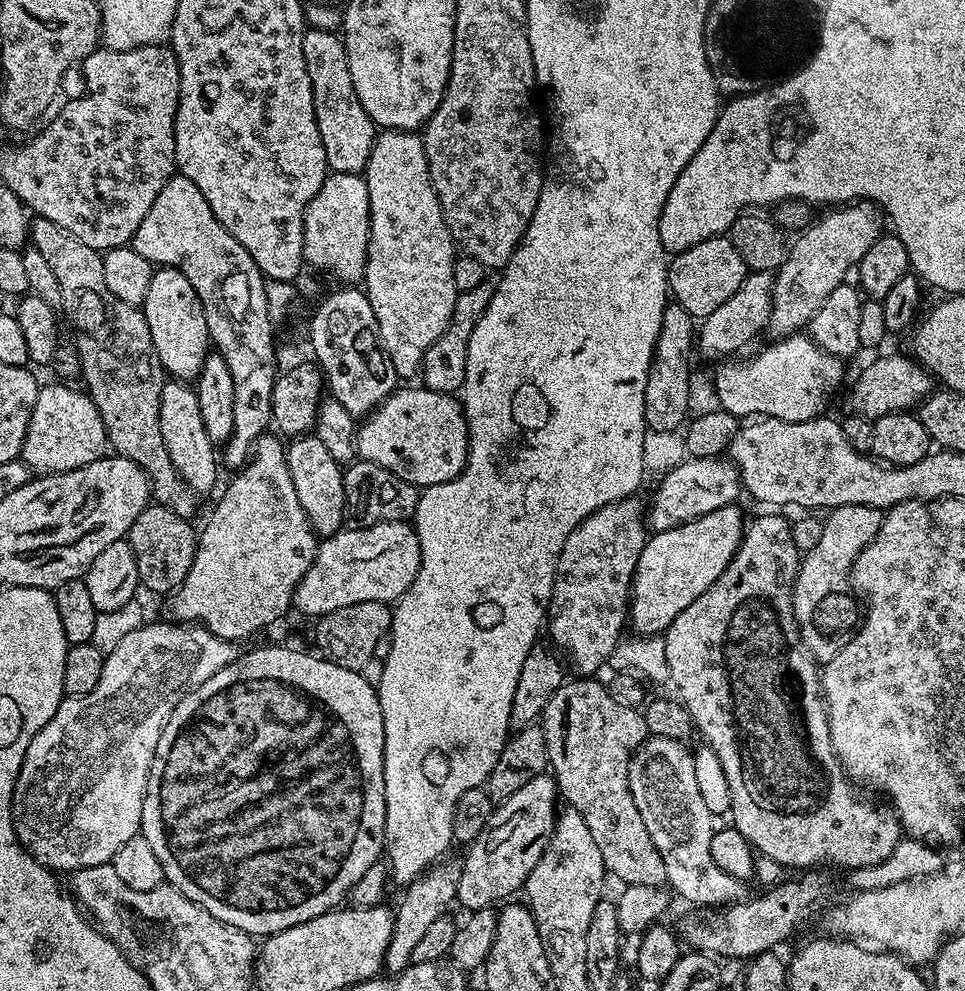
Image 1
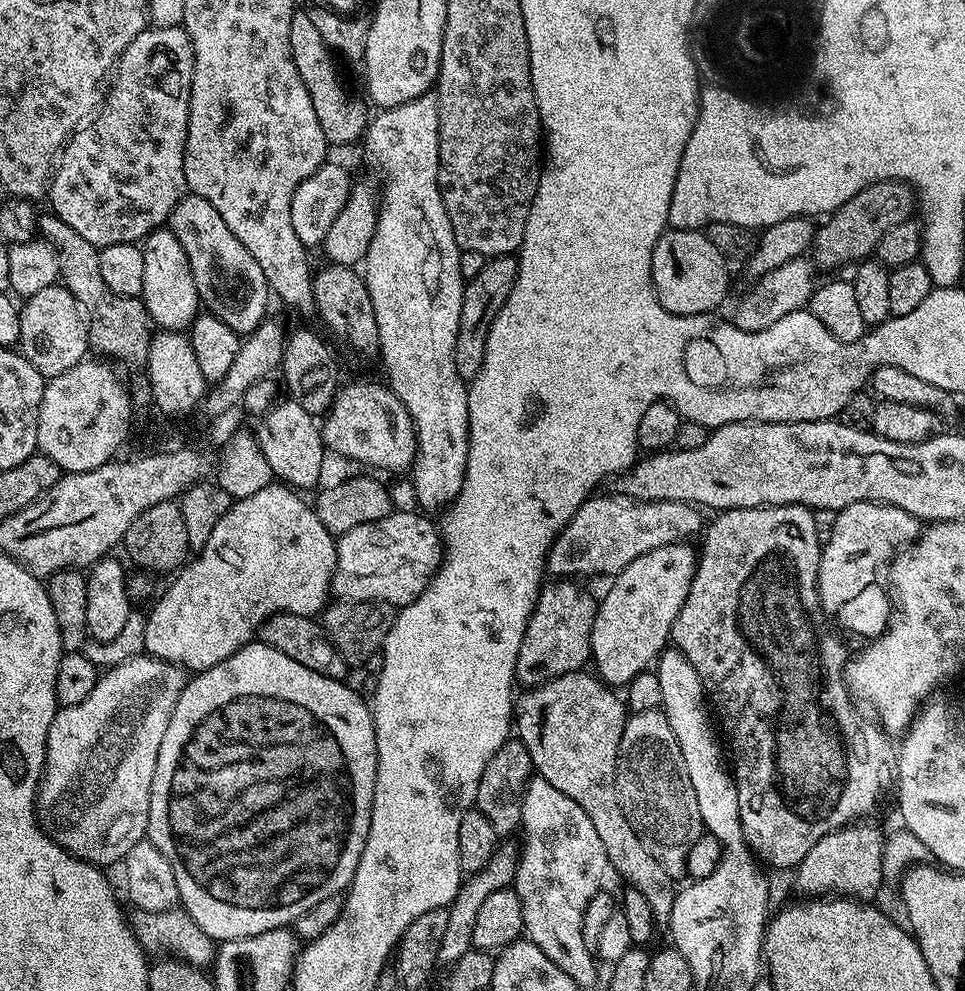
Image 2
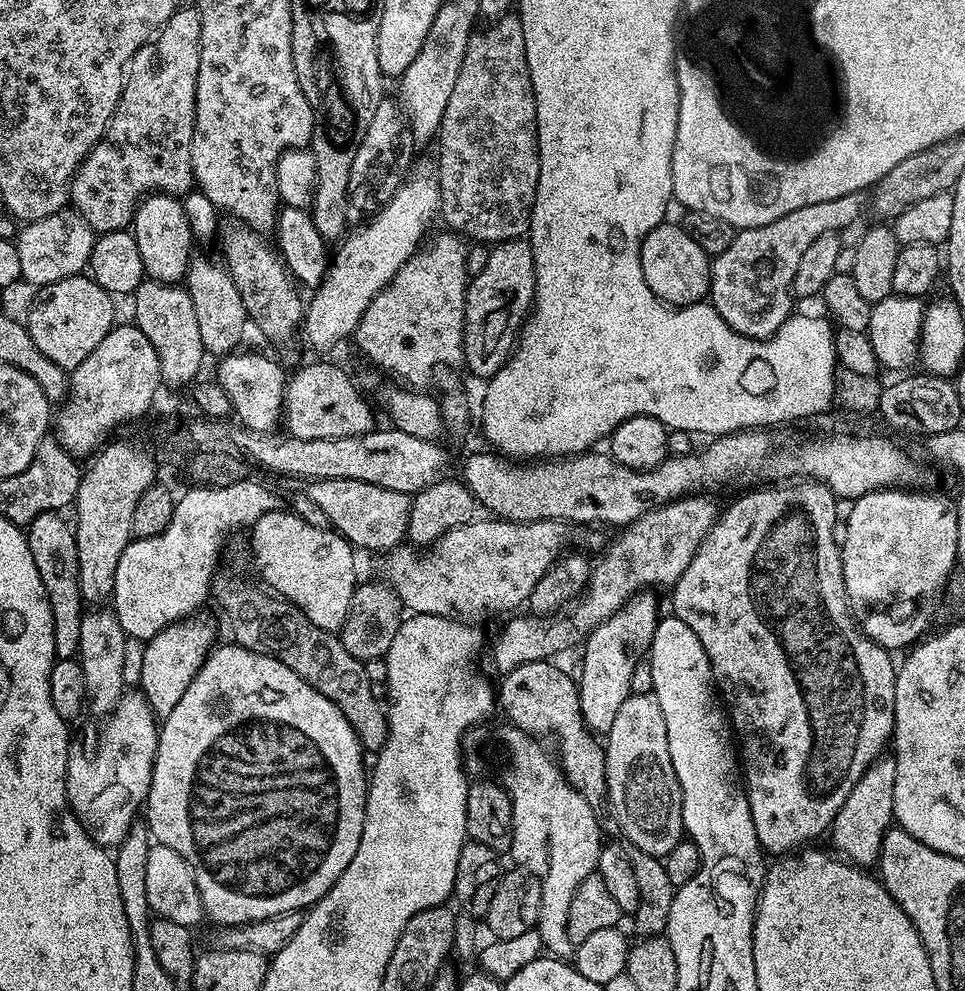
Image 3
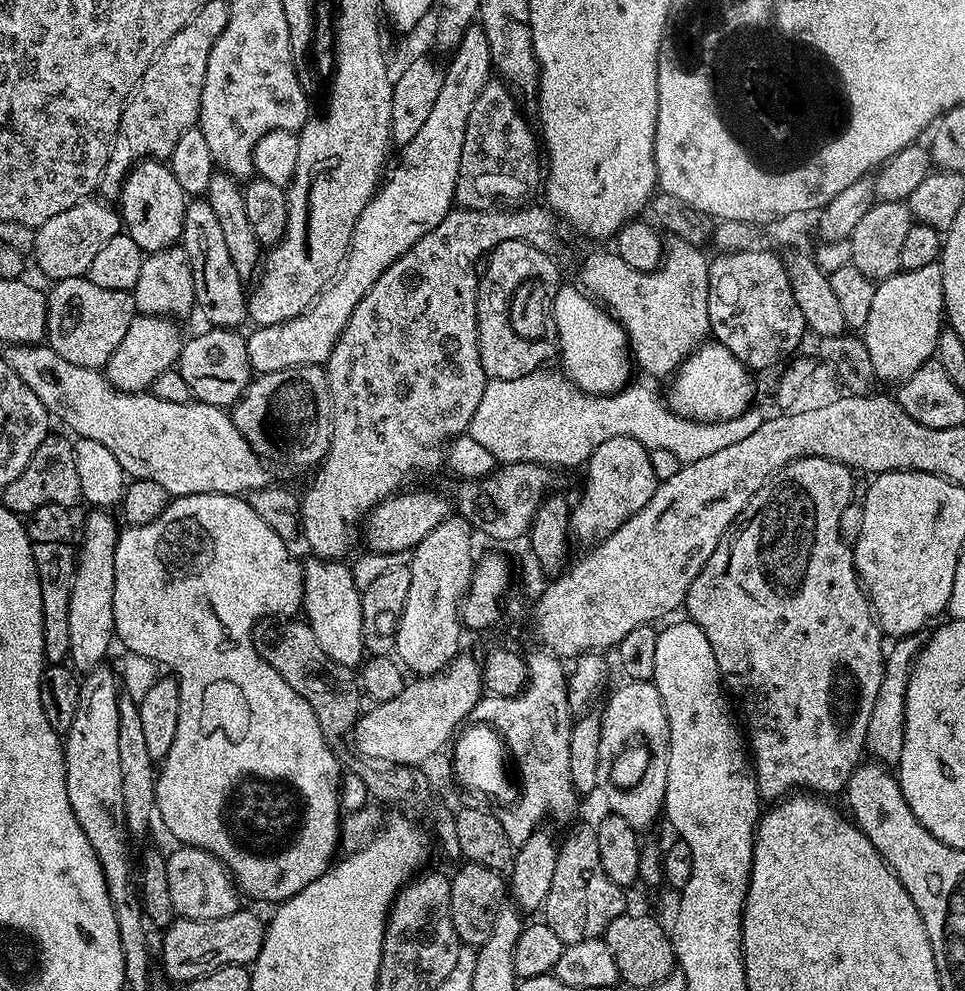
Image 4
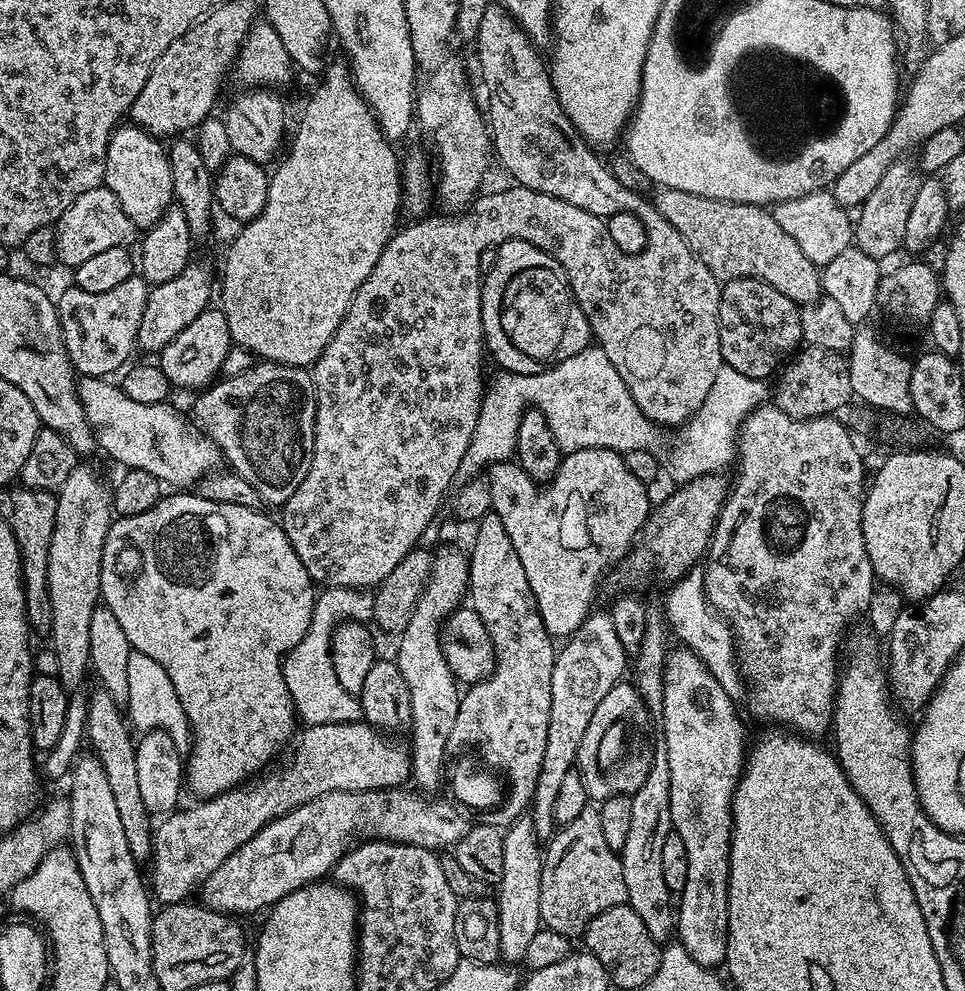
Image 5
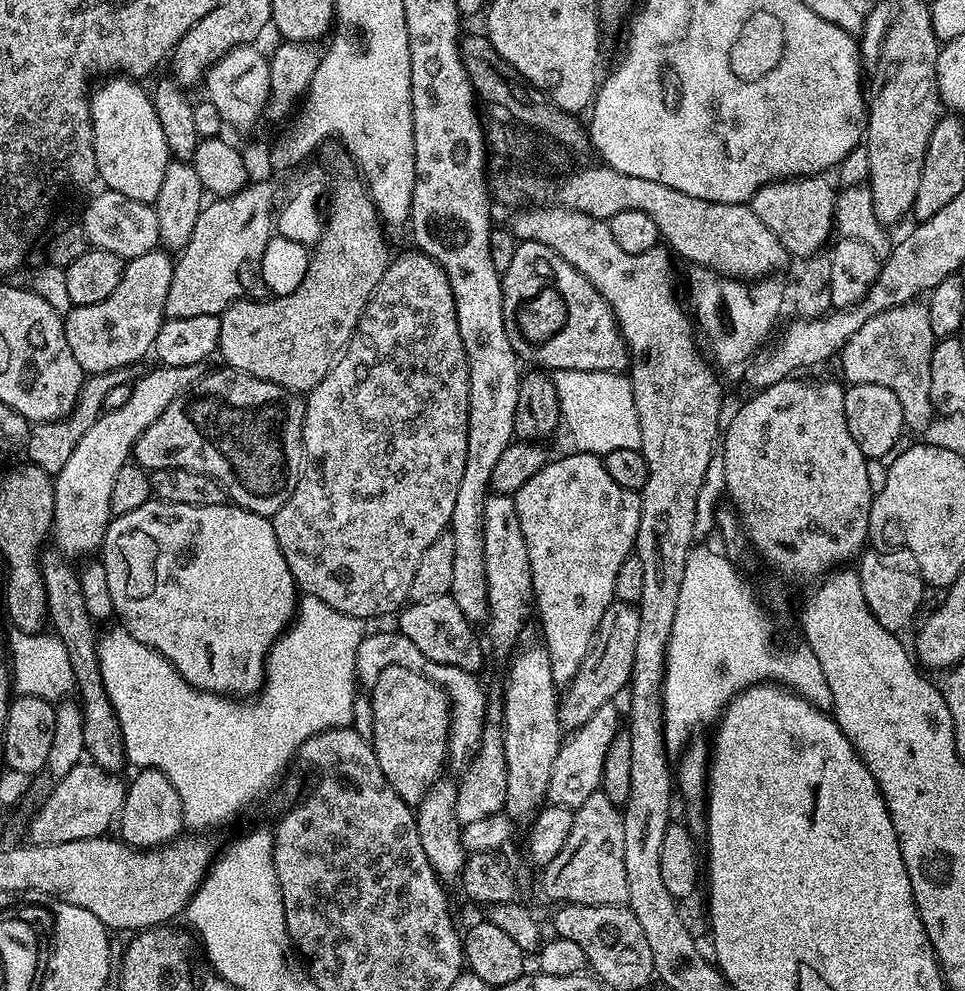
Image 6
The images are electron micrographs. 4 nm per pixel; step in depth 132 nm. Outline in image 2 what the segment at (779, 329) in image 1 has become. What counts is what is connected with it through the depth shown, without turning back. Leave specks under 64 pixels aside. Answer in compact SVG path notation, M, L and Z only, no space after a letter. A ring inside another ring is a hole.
M885 178L877 184L866 186L861 192L854 192L842 207L835 209L823 221L825 224L821 228L819 225L815 229L815 263L821 269L839 270L843 264L855 264L869 259L875 253L878 242L882 242L882 234L913 215L912 204L914 208L913 185L899 178Z

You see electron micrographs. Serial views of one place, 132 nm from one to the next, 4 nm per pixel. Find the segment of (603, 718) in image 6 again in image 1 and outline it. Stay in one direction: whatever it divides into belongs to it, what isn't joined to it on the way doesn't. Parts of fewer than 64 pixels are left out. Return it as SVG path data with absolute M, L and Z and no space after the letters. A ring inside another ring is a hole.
M649 735L648 739L636 749L628 767L630 778L630 794L634 798L634 806L638 806L638 814L642 818L642 826L646 826L646 834L654 842L658 854L662 854L664 878L667 887L676 892L684 900L692 904L708 904L704 906L728 906L739 901L745 895L745 881L726 874L726 870L718 870L714 858L710 858L710 838L714 831L714 813L706 807L706 801L698 787L698 777L694 774L694 758L681 741L671 740L668 736Z

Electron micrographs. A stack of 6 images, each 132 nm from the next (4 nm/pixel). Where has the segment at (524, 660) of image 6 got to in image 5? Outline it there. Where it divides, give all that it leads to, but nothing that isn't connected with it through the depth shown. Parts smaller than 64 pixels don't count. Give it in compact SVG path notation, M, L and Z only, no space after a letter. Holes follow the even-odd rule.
M531 815L507 825L502 842L502 878L495 889L494 899L498 910L498 940L500 960L516 966L521 963L530 947L534 934L538 934L540 923L540 895L542 894L542 840L532 825Z

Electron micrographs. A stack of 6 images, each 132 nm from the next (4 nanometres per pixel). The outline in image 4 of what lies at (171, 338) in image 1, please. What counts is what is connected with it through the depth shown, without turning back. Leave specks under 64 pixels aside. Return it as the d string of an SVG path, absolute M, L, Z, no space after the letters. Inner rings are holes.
M151 158L133 163L120 185L118 203L126 235L134 238L144 253L173 247L183 237L186 197L182 186L178 186L178 178L174 178L167 163Z

